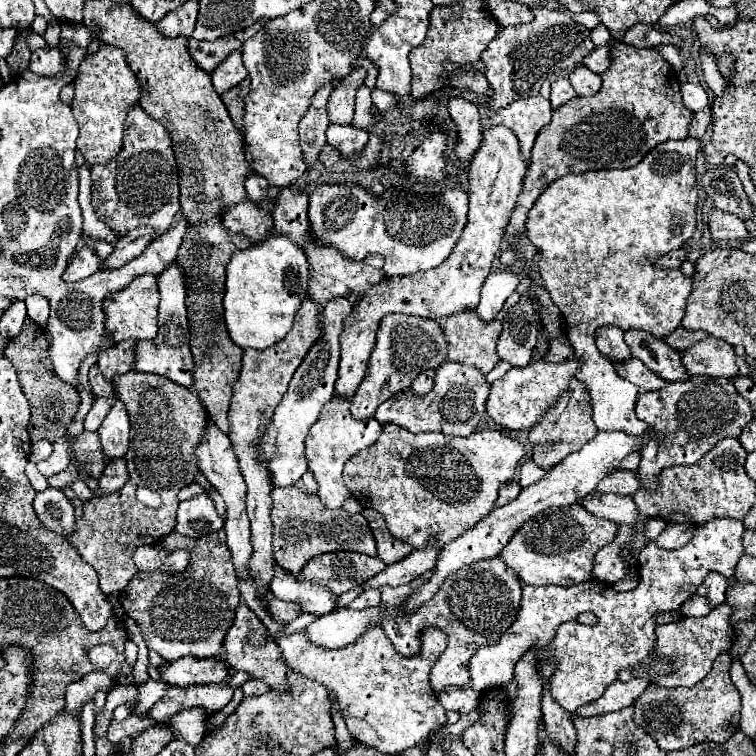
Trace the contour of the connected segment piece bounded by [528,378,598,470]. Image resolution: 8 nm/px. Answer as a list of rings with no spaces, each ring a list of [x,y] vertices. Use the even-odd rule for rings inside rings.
[[[572,378],[568,388],[564,390],[564,394],[558,396],[556,404],[552,404],[550,410],[546,412],[546,416],[542,416],[542,420],[538,420],[538,424],[534,424],[534,428],[530,428],[530,432],[528,432],[528,440],[532,446],[532,460],[542,470],[550,470],[562,458],[580,450],[596,434],[598,434],[598,430],[596,430],[596,424],[592,420],[590,394],[586,392],[586,386],[580,380]]]

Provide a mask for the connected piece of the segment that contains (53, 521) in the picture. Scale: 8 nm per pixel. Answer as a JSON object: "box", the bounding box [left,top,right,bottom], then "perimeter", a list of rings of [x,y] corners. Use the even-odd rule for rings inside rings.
{"box":[34,486,76,538],"perimeter":[[[48,486],[44,492],[38,492],[34,498],[34,510],[48,530],[64,538],[72,536],[74,520],[76,520],[74,508],[60,488]]]}

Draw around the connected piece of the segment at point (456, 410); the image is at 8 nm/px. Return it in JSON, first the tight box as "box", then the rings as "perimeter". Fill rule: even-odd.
{"box":[374,362,490,436],"perimeter":[[[444,362],[436,370],[434,388],[426,396],[414,396],[410,390],[402,390],[396,398],[386,400],[378,406],[374,418],[380,424],[396,424],[406,428],[408,432],[444,432],[454,436],[468,436],[476,432],[484,412],[486,412],[486,398],[490,394],[490,384],[486,376],[478,372],[478,368],[458,364],[458,362]]]}

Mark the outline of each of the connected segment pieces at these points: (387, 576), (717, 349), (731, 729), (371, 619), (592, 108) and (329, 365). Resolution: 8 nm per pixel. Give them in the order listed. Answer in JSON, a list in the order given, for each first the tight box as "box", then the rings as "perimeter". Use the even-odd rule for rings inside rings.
[{"box":[366,540,442,588],"perimeter":[[[430,540],[430,544],[424,550],[414,550],[408,558],[386,566],[384,572],[380,572],[378,576],[370,578],[366,584],[366,588],[380,588],[380,586],[402,586],[408,584],[410,580],[414,580],[416,576],[422,576],[424,572],[432,570],[436,560],[438,560],[438,552],[442,548],[438,546],[436,540]]]},{"box":[680,336,750,378],"perimeter":[[[708,336],[708,340],[702,340],[688,350],[682,350],[680,360],[688,374],[734,378],[746,376],[750,370],[746,360],[734,354],[734,348],[730,344],[714,336]]]},{"box":[634,652,740,752],"perimeter":[[[722,652],[714,660],[712,670],[706,674],[706,678],[690,688],[664,688],[652,682],[650,688],[634,704],[636,724],[642,726],[650,736],[654,736],[660,750],[664,752],[682,750],[704,740],[728,740],[738,730],[740,722],[740,694],[730,680],[730,664],[730,654]]]},{"box":[304,608,380,648],"perimeter":[[[340,608],[334,614],[316,618],[310,626],[304,628],[310,642],[322,648],[342,648],[356,642],[366,630],[380,626],[380,608],[368,610],[350,610]]]},{"box":[506,40,692,267],"perimeter":[[[610,40],[608,48],[612,62],[604,72],[600,92],[590,98],[574,98],[554,110],[550,124],[540,130],[534,142],[522,192],[506,226],[506,234],[522,242],[526,267],[531,266],[537,252],[526,238],[526,214],[552,180],[568,174],[570,170],[574,174],[582,174],[604,168],[630,168],[636,166],[654,146],[688,136],[692,112],[682,104],[678,76],[662,54],[656,48],[634,48],[618,40]]]},{"box":[258,298,352,488],"perimeter":[[[334,298],[326,306],[322,306],[322,338],[312,346],[312,350],[304,358],[304,364],[300,364],[300,368],[296,370],[284,400],[274,410],[272,420],[258,442],[260,460],[266,462],[266,470],[270,472],[272,484],[276,488],[292,486],[306,472],[304,440],[308,436],[310,426],[318,420],[322,406],[334,396],[334,382],[336,382],[338,362],[340,362],[338,336],[342,332],[342,320],[350,314],[350,310],[352,306],[346,298]]]}]

